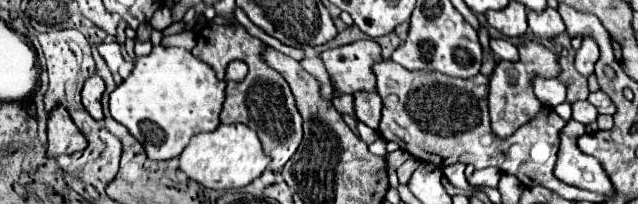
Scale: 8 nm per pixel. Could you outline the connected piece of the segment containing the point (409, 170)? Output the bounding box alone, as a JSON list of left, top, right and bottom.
[398,157,418,181]

